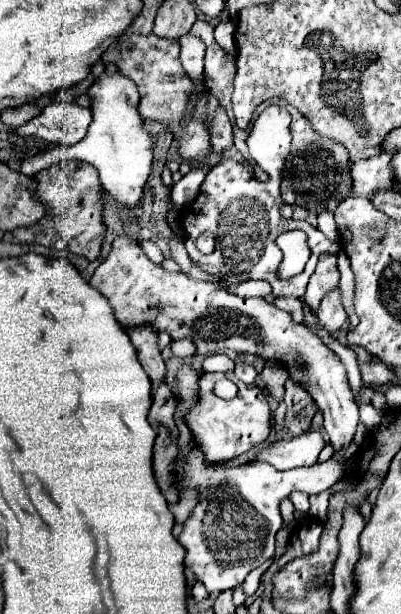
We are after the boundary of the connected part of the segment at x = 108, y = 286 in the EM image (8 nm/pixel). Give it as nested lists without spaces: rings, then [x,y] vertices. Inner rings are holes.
[[[129,236],[115,238],[111,254],[99,264],[89,284],[109,300],[115,318],[123,328],[153,324],[159,332],[167,330],[173,340],[193,338],[197,354],[201,356],[231,348],[235,352],[281,360],[289,370],[291,380],[299,380],[323,412],[323,428],[333,446],[333,454],[341,454],[341,448],[353,442],[359,424],[359,410],[347,382],[345,366],[335,352],[321,342],[321,338],[317,338],[305,324],[295,324],[285,310],[263,298],[241,298],[231,294],[217,282],[193,280],[183,272],[167,272],[153,264],[143,254],[141,246]],[[157,306],[161,306],[161,310],[155,310]]]

